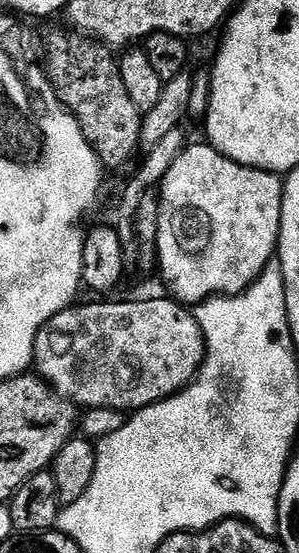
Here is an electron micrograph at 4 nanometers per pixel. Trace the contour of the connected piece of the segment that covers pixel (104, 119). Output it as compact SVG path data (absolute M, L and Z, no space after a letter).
M55 31L47 39L47 80L55 96L83 128L85 141L95 150L100 164L107 169L123 167L141 147L141 112L129 101L125 85L121 85L119 64L111 60L112 52L93 39L67 31Z

